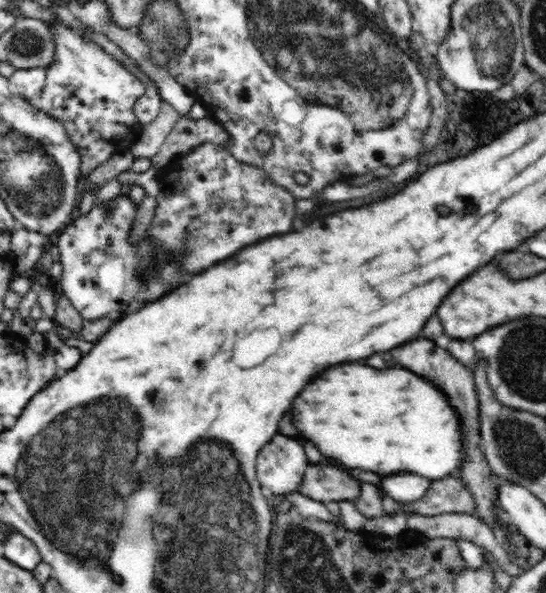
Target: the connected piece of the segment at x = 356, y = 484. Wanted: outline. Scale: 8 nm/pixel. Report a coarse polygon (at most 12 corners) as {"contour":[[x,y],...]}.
{"contour":[[306,466],[297,491],[327,504],[353,501],[364,486],[346,469]]}

